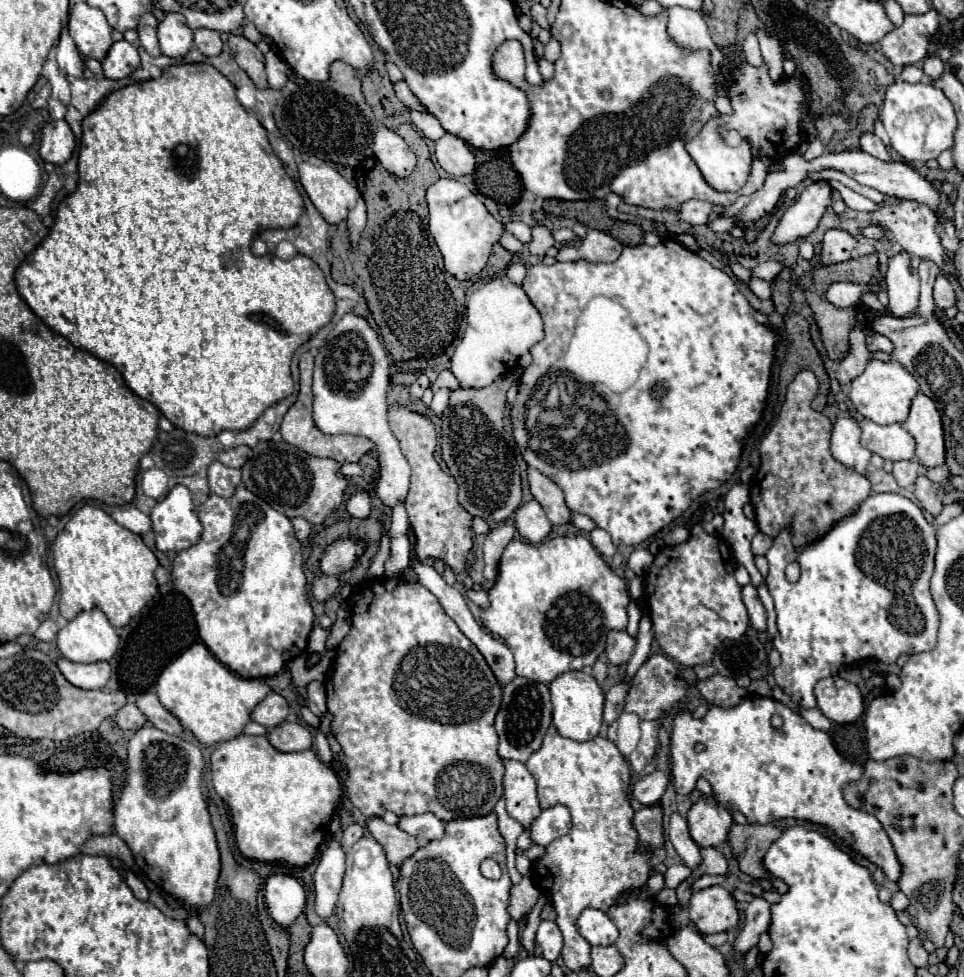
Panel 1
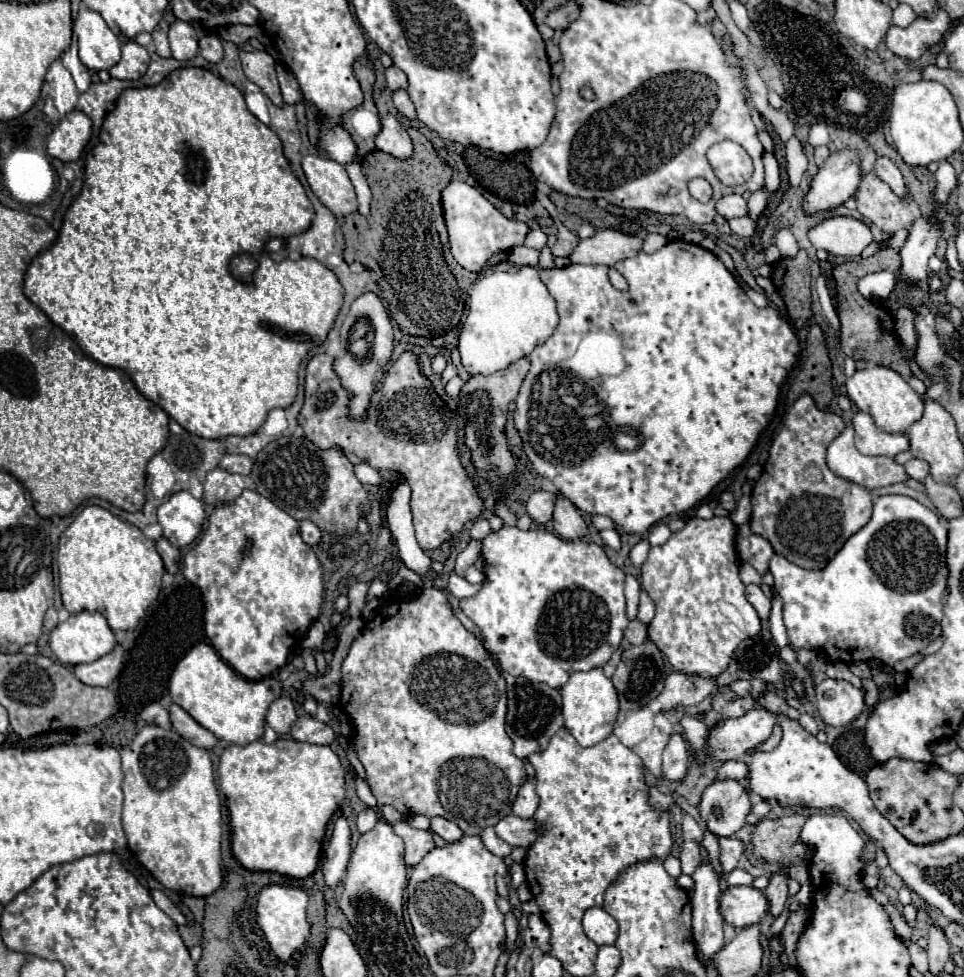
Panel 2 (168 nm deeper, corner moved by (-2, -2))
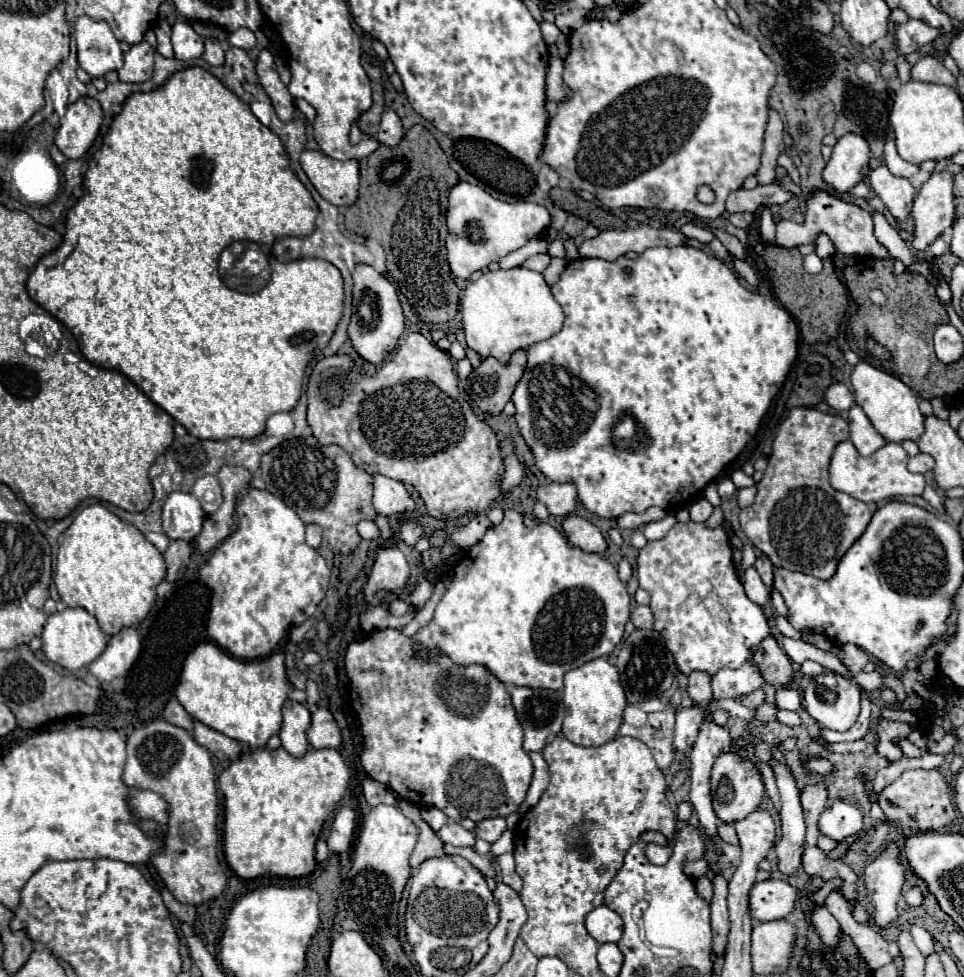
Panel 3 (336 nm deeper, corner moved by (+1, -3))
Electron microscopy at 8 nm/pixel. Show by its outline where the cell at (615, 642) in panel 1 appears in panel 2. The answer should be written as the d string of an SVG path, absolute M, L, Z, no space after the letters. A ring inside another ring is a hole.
M638 618L630 620L630 624L628 624L626 632L624 632L624 640L626 640L628 644L642 644L646 638L648 638L648 634L646 634L646 624L640 622Z

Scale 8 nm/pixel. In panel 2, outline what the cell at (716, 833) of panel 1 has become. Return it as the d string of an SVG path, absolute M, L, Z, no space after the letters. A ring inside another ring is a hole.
M714 780L702 794L700 814L708 828L722 836L734 836L750 814L750 794L738 780Z

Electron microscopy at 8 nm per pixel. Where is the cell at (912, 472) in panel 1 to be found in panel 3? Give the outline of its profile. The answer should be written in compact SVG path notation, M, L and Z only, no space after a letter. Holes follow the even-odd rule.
M919 453L919 455L915 455L915 457L909 459L909 471L911 473L921 473L923 475L923 473L931 471L933 465L935 465L933 457L931 455L925 455L925 453Z

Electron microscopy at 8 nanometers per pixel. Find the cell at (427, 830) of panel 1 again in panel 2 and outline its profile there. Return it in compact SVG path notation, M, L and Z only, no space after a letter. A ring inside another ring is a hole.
M432 818L432 824L430 824L430 828L436 832L436 834L440 834L444 840L448 840L448 842L456 842L456 840L460 840L462 836L464 836L464 832L454 824L454 822L450 822L450 820L446 820L446 818Z

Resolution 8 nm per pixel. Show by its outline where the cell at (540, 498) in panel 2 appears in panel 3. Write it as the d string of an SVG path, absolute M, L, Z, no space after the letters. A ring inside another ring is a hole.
M547 483L537 489L537 501L541 501L551 515L565 517L573 513L577 505L577 491L573 483Z

